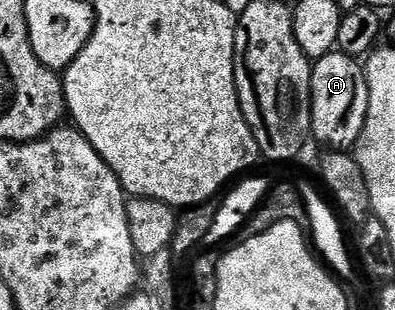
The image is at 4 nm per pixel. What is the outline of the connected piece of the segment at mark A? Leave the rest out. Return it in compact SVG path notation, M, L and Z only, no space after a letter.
M331 51L326 57L315 60L312 65L312 134L313 140L325 143L328 149L352 149L360 139L366 125L368 112L368 76L357 60L342 52Z

